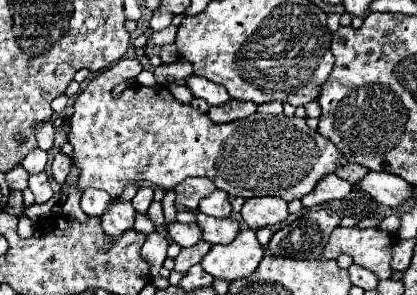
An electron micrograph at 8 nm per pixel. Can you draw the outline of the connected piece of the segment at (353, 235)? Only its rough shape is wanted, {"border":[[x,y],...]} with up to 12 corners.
{"border":[[343,229],[331,235],[323,259],[341,253],[377,279],[391,277],[393,235]]}

